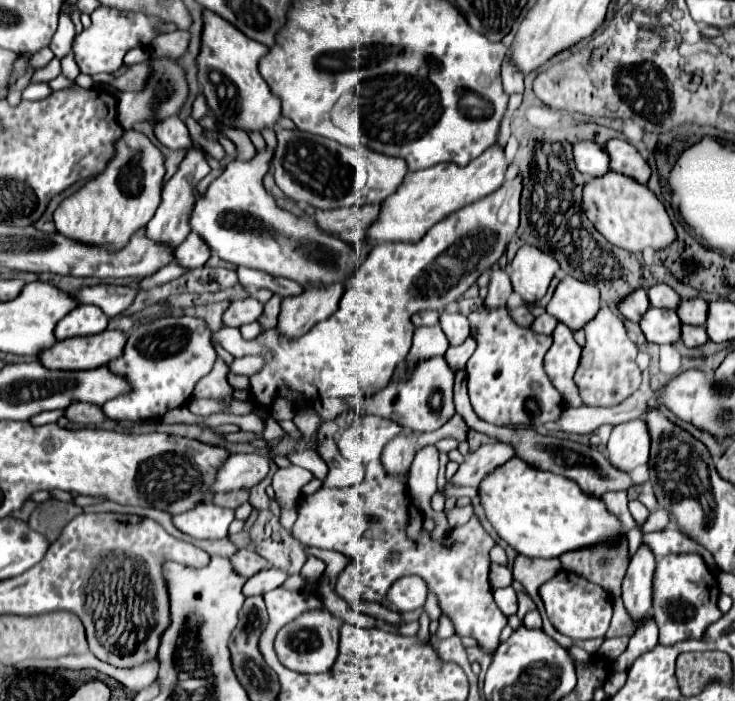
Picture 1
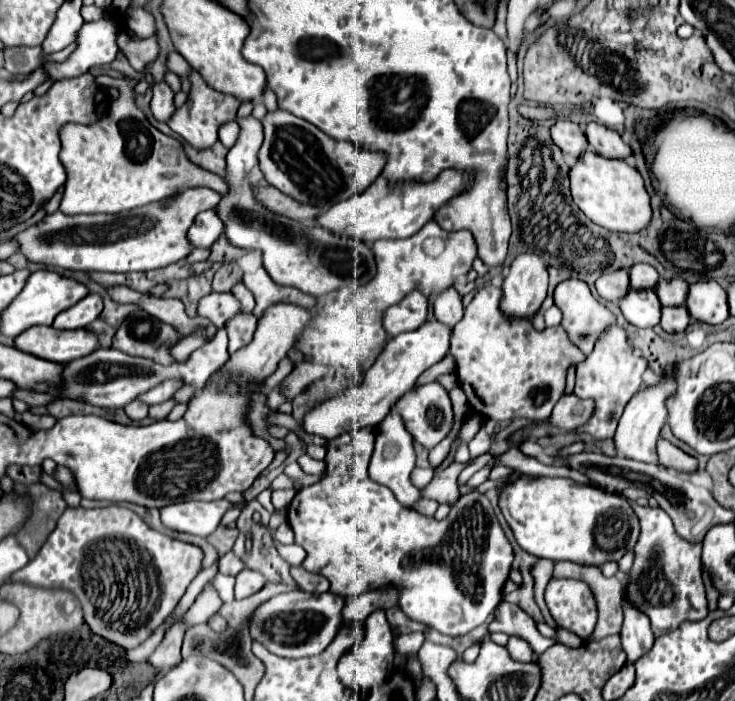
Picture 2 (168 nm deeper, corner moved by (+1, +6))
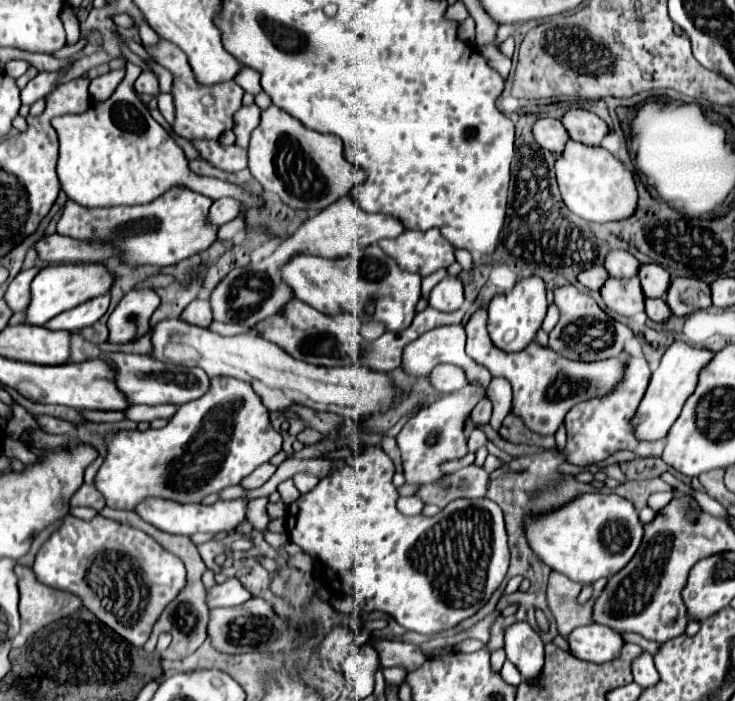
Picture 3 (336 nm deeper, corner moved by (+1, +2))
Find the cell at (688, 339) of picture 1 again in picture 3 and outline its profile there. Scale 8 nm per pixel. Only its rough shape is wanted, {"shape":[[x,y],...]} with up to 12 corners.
{"shape":[[646,298],[646,314],[664,322],[670,308],[660,298]]}

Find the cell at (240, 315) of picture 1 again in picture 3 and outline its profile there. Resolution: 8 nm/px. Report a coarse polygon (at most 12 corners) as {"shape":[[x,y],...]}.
{"shape":[[208,300],[190,302],[180,320],[208,328],[212,310]]}

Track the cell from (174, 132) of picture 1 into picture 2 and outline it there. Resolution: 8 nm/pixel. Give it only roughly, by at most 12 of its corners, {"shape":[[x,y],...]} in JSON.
{"shape":[[166,82],[154,84],[150,110],[166,124],[174,116],[174,92]]}

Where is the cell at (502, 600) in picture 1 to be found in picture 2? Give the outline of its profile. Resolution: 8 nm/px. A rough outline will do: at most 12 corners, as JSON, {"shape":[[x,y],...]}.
{"shape":[[502,600],[488,632],[526,638],[534,654],[558,644],[544,638],[536,622],[516,604]]}

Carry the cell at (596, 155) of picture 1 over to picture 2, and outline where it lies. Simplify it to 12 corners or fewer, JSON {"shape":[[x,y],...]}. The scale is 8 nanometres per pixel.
{"shape":[[558,120],[550,134],[574,160],[590,148],[584,130]]}

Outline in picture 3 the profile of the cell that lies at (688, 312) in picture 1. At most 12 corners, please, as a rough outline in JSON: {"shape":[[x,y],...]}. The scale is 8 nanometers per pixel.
{"shape":[[640,264],[644,296],[664,298],[670,274],[658,264]]}

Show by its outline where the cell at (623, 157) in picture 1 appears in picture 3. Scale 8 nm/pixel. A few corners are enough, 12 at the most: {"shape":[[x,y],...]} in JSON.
{"shape":[[584,108],[560,118],[572,140],[598,146],[606,122]]}

